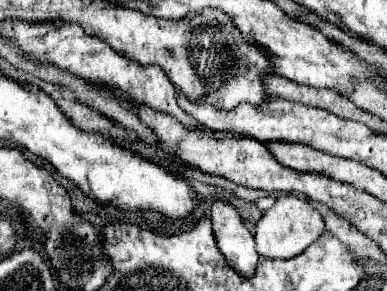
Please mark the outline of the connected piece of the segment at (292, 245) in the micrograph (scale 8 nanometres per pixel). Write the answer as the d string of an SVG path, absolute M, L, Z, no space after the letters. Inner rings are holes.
M282 195L276 203L264 211L262 219L256 225L256 247L262 257L268 259L292 259L300 255L308 245L312 245L324 233L324 221L320 213L312 207L308 199L300 199L290 195Z

